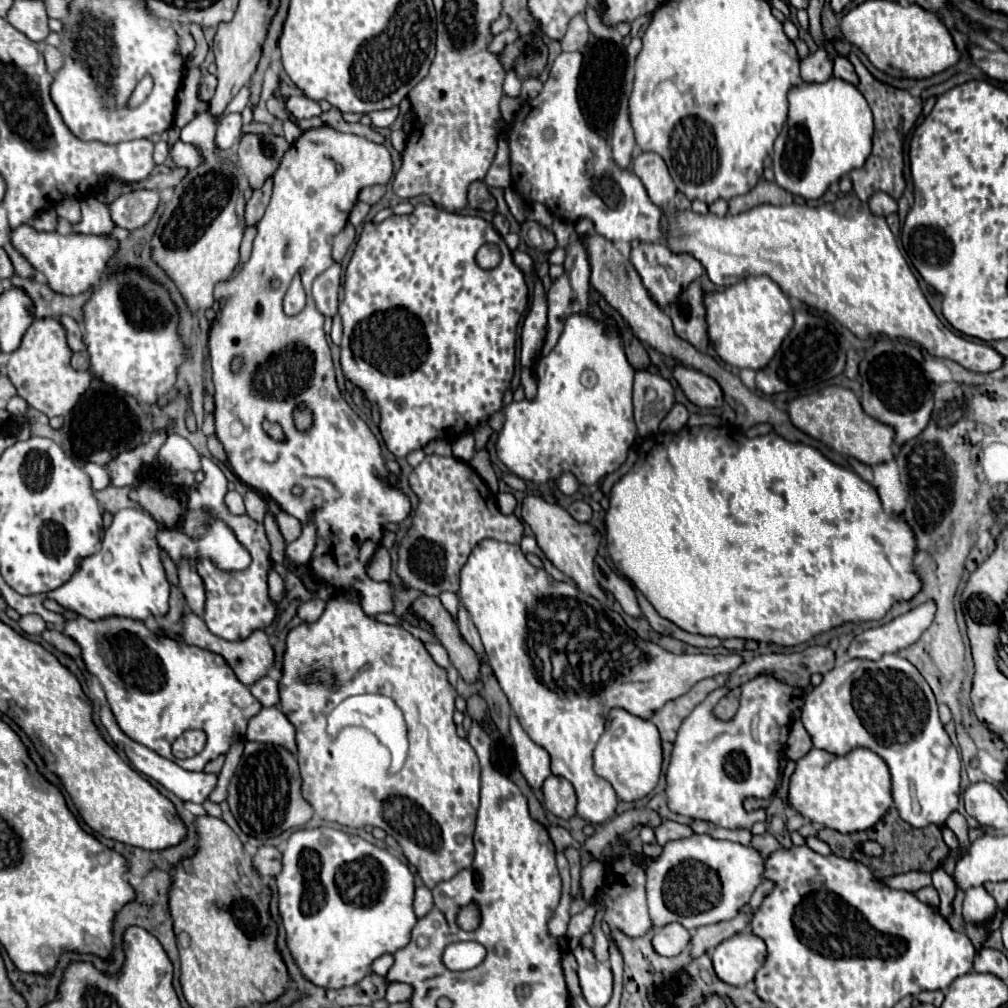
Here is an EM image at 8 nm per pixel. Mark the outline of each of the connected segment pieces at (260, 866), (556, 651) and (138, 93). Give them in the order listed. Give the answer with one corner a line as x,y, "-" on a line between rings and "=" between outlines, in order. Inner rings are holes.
260,846
258,852
252,856
252,866
260,876
276,876
282,868
280,864
282,854
274,846
=
490,538
478,542
478,544
474,546
474,550
470,552
468,562
466,562
464,568
460,570
460,592
458,592
458,594
460,594
460,602
462,602
464,608
468,610
470,618
472,618
472,622
474,622
474,626
476,626
480,638
482,638
482,644
484,644
486,654
488,654
488,658
490,658
490,666
492,666
492,670
494,670
494,674
496,674
496,678
498,678
498,684
500,684
502,692
506,694
506,698
508,698
508,702
510,702
510,706
512,706
516,718
520,720
520,724
522,724
522,728
528,732
528,736
530,736
538,746
542,746
542,748
548,750
548,754
550,754
550,758
552,758
552,774
562,776
562,778
566,778
566,780
572,782
572,786
574,786
574,790
576,790
576,794
578,794
576,812
578,812
578,816
580,816
582,820
586,820
586,822
590,822
590,824
594,824
594,826
598,826
598,824
610,820
610,818
616,814
616,806
618,806
618,796
616,796
614,788
612,788
604,778
600,778
600,776
592,770
592,752
594,752
596,742
598,742
600,736
604,734
604,722
606,722
608,712
618,706
618,708
628,710
630,714
636,714
636,716
648,720
648,718
652,716
652,712
660,710
668,700
674,700
674,698
684,696
696,682
700,682
700,680
704,680
704,678
712,678
712,676
716,676
716,674
730,674
730,672
734,672
734,670
744,662
744,658
742,658
740,654
736,654
736,652
730,652
730,654
672,654
672,652
660,648
660,646
654,644
654,642
642,640
642,638
624,622
624,618
622,618
618,612
606,608
606,606
604,606
602,602
598,602
596,598
586,596
582,590
576,588
576,584
556,582
546,570
534,568
534,566
526,560
526,556
522,554
522,550
520,550
518,544
498,542
498,540
490,540
=
144,78
144,80
136,86
136,90
134,90
134,94
132,94
132,98
130,98
130,106
140,104
140,102
150,94
150,90
152,90
152,78

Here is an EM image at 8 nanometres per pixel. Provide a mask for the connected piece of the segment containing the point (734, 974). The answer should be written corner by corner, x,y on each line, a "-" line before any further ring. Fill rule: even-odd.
740,932
720,942
710,956
720,980
730,986
746,986
766,960
766,944
752,932

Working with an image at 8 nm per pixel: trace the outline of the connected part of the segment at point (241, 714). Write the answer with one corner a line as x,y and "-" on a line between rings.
76,616
74,620
64,620
62,632
70,636
82,650
82,660
86,670
100,680
100,686
106,692
106,700
112,708
112,714
122,728
122,732
144,744
146,748
154,750
156,754
174,760
172,756
172,742
186,730
204,730
206,732
206,746
194,758
186,758
176,762
184,770
202,770
204,764
214,760
220,754
226,754
228,748
244,740
246,726
256,712
260,712
262,704
252,696
250,688
242,684
228,662
214,652
202,650
198,646
190,646
186,642
176,642
164,634
152,632
142,620
122,618
122,616
108,616
102,620
88,620
84,616

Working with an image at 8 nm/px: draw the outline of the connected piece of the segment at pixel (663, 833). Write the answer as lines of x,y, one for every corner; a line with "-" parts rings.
662,820
662,824
658,828
654,828
656,832
656,842
660,846
664,846
666,842
670,840
680,840
680,838
688,838
692,836
692,828
690,826
684,826
684,824
678,824
678,822
672,822
672,820

